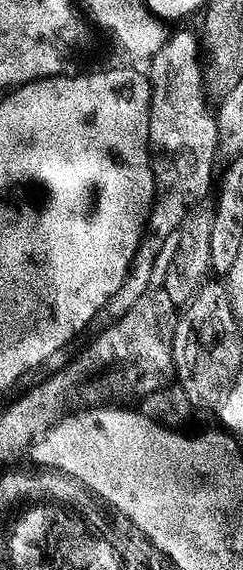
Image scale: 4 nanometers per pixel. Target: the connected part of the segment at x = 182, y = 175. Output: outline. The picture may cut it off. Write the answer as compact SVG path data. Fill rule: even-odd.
M179 30L156 49L149 61L151 115L149 153L155 171L155 201L149 215L149 230L158 236L171 236L183 222L187 206L199 202L211 190L211 169L219 148L219 119L203 110L205 87L201 38L191 30Z

